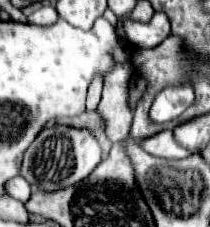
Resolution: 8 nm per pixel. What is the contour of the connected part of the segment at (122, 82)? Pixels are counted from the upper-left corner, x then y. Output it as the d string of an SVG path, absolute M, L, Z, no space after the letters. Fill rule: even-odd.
M114 65L104 79L104 93L98 105L98 113L106 121L106 135L112 143L122 141L132 123L132 109L128 105L128 85L130 85L132 67L130 65Z

